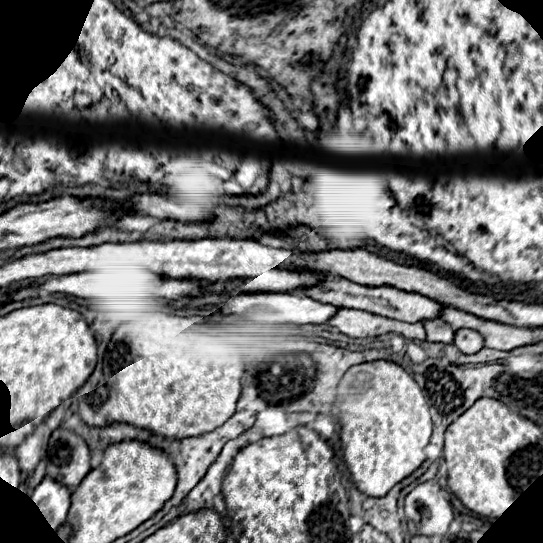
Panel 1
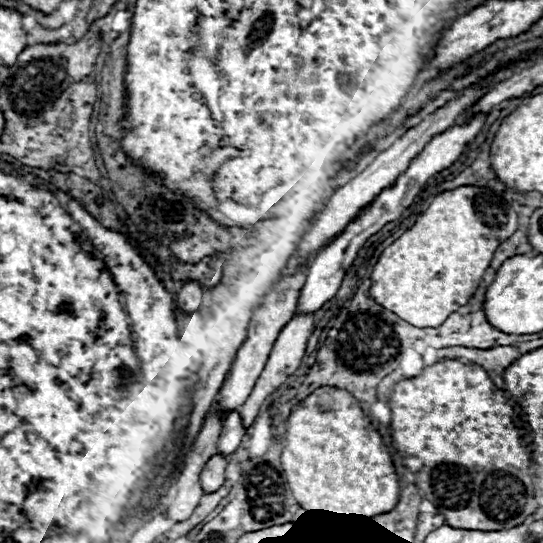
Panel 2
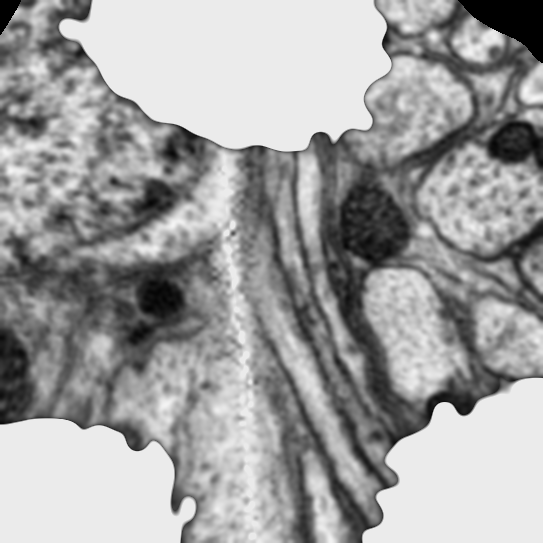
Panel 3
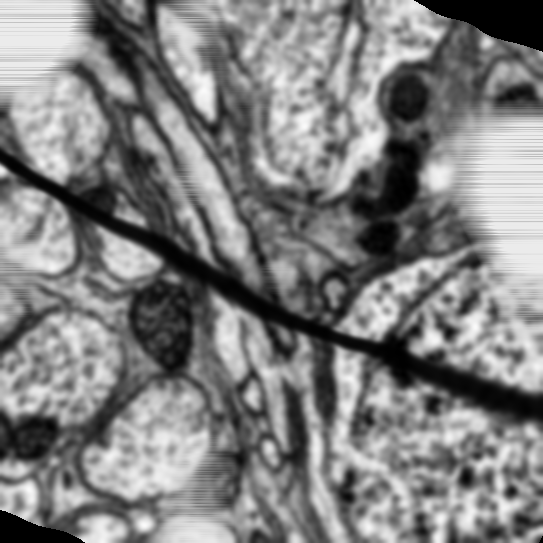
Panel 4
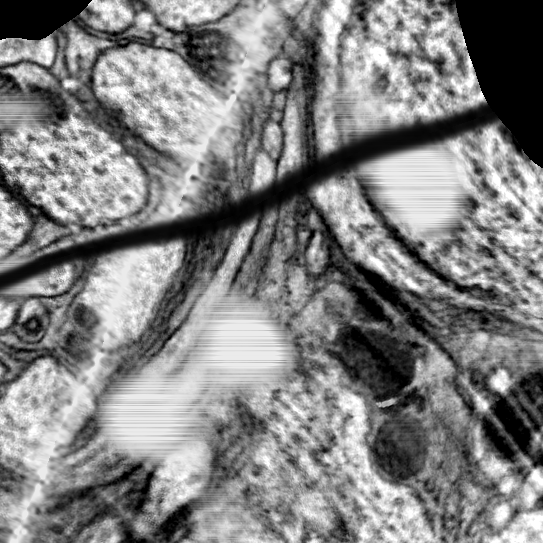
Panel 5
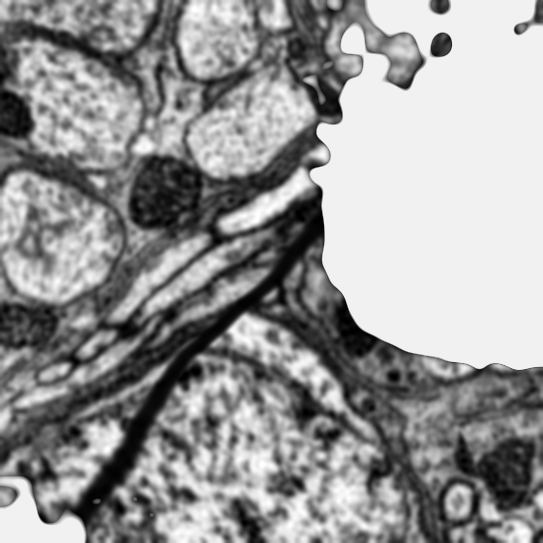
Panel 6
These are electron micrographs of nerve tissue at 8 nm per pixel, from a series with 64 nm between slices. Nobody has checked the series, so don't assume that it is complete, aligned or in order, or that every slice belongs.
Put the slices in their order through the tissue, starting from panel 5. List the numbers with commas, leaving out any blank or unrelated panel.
5, 4, 3, 6, 2, 1

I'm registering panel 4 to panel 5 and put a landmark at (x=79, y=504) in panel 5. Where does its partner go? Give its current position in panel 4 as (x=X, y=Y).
(x=104, y=24)

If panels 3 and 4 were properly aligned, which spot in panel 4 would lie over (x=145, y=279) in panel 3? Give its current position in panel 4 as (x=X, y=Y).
(x=399, y=256)

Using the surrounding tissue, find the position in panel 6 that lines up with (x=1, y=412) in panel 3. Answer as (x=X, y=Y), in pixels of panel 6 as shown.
(x=526, y=449)

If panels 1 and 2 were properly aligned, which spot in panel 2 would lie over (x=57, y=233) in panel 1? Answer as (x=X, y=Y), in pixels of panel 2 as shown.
(x=448, y=71)

